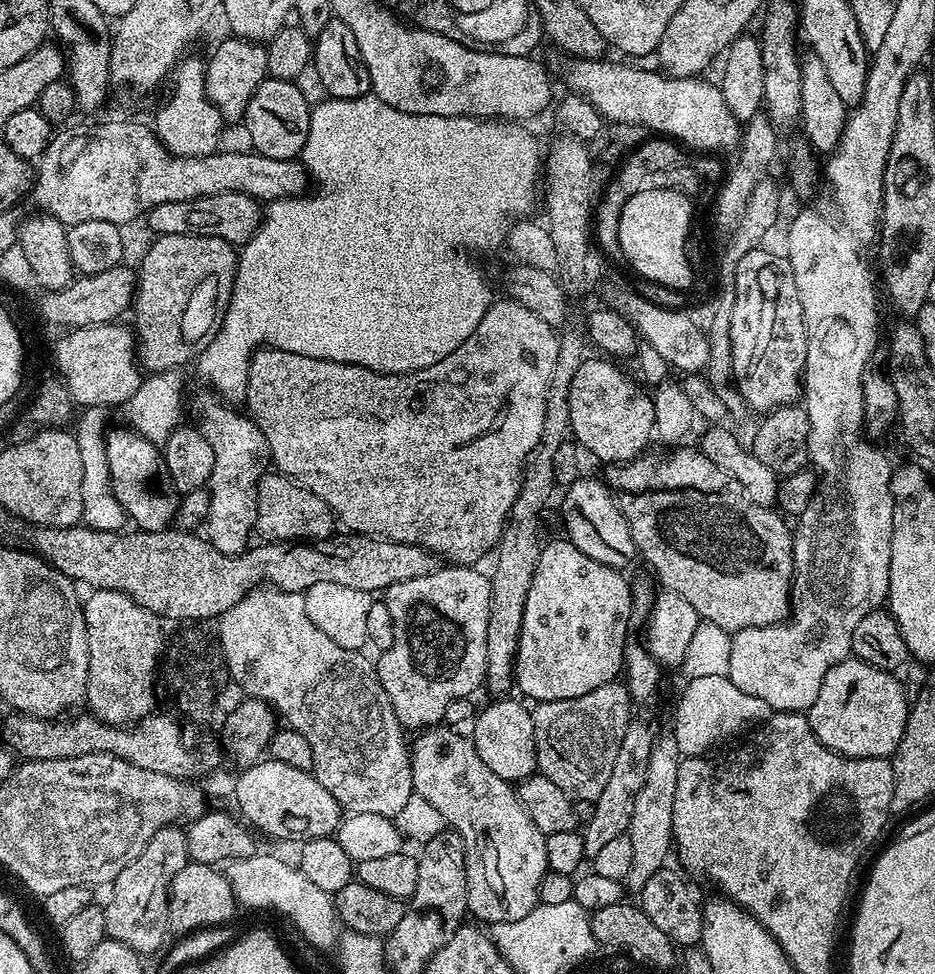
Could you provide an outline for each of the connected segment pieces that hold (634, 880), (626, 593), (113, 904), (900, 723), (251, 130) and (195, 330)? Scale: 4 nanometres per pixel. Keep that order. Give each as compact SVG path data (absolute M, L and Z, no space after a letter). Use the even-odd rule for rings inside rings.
M670 734L659 737L654 743L648 762L646 778L644 778L642 788L640 788L638 794L635 796L632 819L630 819L629 828L626 833L630 838L630 846L633 851L630 870L626 877L627 887L631 891L638 892L646 884L646 879L650 878L660 868L665 867L667 863L666 858L670 856L674 842L672 838L674 793L678 782L678 766L680 765L681 759L682 757L678 750L677 742Z
M567 538L549 539L543 545L526 597L515 660L515 687L520 687L532 702L582 698L582 694L590 694L590 690L598 690L598 686L613 683L621 675L625 667L624 635L628 632L628 622L634 618L632 585L629 577L624 575L621 569L586 558L586 554L579 552Z
M177 825L163 827L154 834L154 838L146 844L146 849L142 850L142 854L130 862L129 866L119 872L115 876L110 885L110 898L104 904L104 913L106 914L107 937L122 941L128 944L135 952L141 956L147 956L156 951L163 949L163 942L166 934L169 935L169 908L168 894L169 886L172 880L177 876L178 871L185 868L189 863L188 859L188 837L187 833Z
M849 658L830 666L830 670L826 670L826 678L822 678L822 690L818 690L818 698L814 698L814 702L806 713L818 742L850 758L891 757L906 730L910 707L910 696L908 700L903 686L895 680L896 678L893 673L875 668L855 658Z
M265 78L250 98L244 111L242 127L252 139L251 147L266 158L294 160L303 153L310 130L312 108L300 93L299 83Z
M166 234L156 236L144 252L138 267L138 283L134 297L134 335L138 341L138 359L145 369L153 373L179 369L187 360L195 361L210 346L212 339L228 312L232 287L236 281L238 252L222 238L194 236L192 234Z

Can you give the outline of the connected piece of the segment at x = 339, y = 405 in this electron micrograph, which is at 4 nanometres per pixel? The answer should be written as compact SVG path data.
M493 303L482 322L478 322L474 334L470 334L470 338L466 338L462 346L458 346L446 358L419 368L416 372L375 372L361 364L339 364L333 360L319 360L293 352L269 351L268 360L260 364L260 378L253 377L250 382L250 412L253 417L258 418L271 459L276 459L276 464L280 467L277 469L327 502L339 523L341 520L348 527L345 529L353 533L417 544L429 548L437 556L456 566L472 566L480 562L476 560L482 559L487 552L489 555L499 542L511 507L518 498L524 459L542 433L546 413L546 388L550 384L554 364L558 361L560 344L553 325L542 322L521 304L507 303Z

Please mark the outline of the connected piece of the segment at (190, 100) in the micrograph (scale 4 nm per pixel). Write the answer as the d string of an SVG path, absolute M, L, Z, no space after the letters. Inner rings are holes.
M181 59L171 77L172 93L156 112L156 137L176 156L208 156L221 147L220 131L226 127L226 121L214 106L214 102L210 102L204 89L205 67L203 59Z

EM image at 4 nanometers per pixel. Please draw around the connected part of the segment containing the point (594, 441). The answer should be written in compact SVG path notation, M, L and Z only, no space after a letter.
M608 358L600 359L604 360L584 360L570 382L569 429L575 443L590 455L605 460L605 465L627 464L629 460L645 455L647 448L644 447L653 443L653 397L616 365L619 363Z

